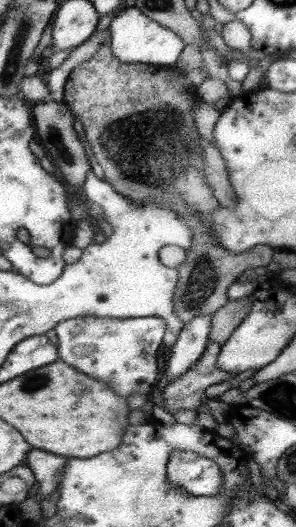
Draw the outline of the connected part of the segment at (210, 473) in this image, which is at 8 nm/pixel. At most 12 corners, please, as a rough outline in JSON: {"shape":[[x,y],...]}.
{"shape":[[174,449],[166,477],[193,496],[220,492],[212,459]]}

